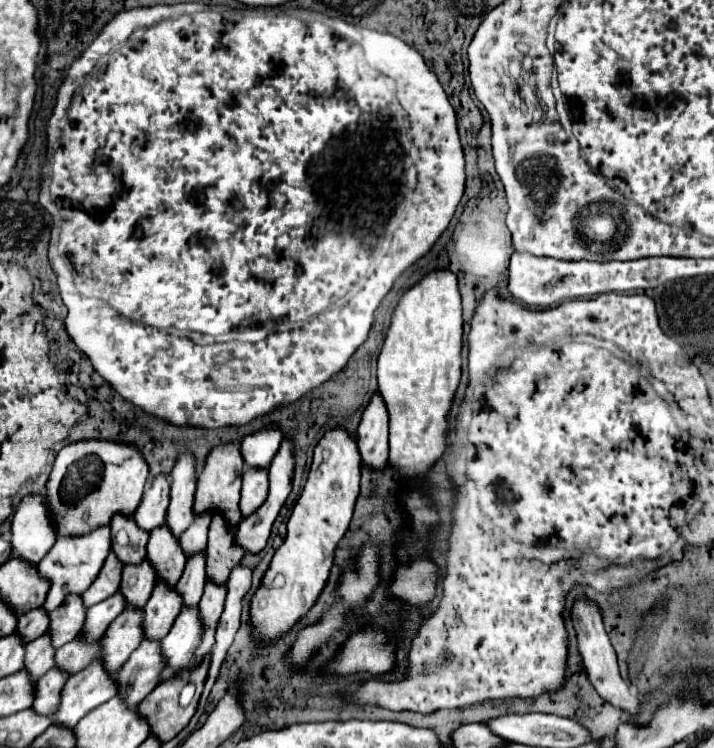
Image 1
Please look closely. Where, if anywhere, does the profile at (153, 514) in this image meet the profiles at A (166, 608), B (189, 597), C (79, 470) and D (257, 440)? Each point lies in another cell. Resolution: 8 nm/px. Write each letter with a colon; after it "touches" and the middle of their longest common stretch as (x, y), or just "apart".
A: apart
B: apart
C: touches (142, 494)
D: apart

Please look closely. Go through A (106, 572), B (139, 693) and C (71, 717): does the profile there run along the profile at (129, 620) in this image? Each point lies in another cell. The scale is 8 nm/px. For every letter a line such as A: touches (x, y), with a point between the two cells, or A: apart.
A: apart
B: touches (130, 655)
C: touches (105, 665)

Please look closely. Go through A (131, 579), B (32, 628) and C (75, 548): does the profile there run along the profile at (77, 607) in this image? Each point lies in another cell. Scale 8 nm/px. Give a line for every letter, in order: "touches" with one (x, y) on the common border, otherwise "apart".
A: apart
B: touches (49, 621)
C: touches (63, 600)

